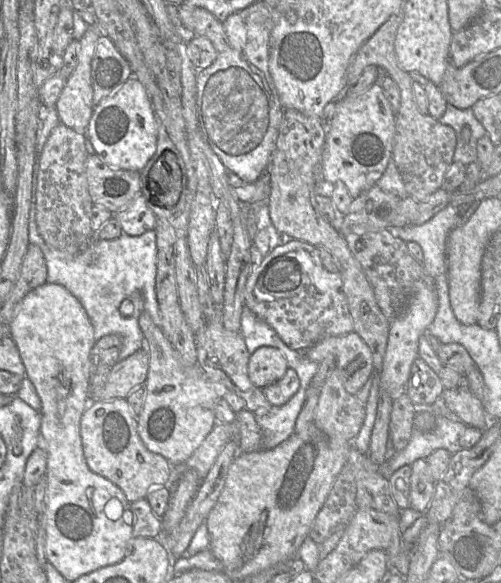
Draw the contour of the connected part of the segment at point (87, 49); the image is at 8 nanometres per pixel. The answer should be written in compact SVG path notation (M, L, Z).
M89 26L80 44L78 63L66 79L65 86L55 103L59 121L78 133L84 133L93 113L91 61L97 40L102 34L100 26Z

